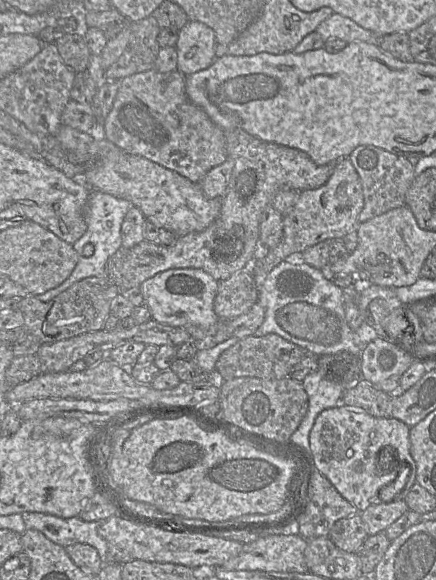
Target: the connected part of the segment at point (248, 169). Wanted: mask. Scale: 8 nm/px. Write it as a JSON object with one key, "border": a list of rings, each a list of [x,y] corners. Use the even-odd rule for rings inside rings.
{"border":[[[243,129],[224,131],[224,136],[234,168],[227,190],[221,197],[217,219],[203,231],[177,237],[170,246],[143,240],[129,249],[120,247],[105,266],[107,277],[118,287],[119,293],[140,287],[145,280],[169,269],[202,269],[218,282],[247,270],[259,247],[262,213],[272,204],[275,195],[282,189],[298,192],[317,189],[332,174],[333,164],[317,165],[301,150],[264,142]]]}

